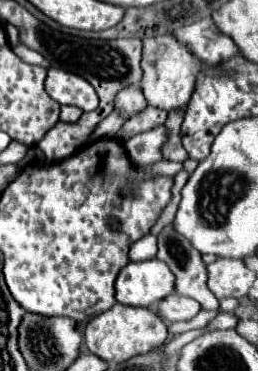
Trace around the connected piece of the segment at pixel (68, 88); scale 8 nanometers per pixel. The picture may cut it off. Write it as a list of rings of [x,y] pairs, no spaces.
[[[48,67],[46,91],[60,105],[76,105],[82,111],[94,111],[100,103],[96,89],[80,75],[72,75],[60,67]]]

